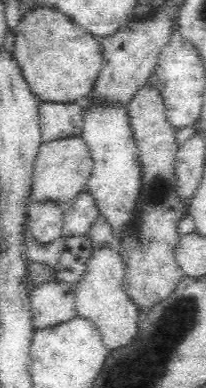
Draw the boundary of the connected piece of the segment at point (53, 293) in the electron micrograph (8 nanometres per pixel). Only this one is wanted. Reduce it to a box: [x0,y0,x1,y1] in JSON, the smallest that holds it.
[31,278,77,327]

